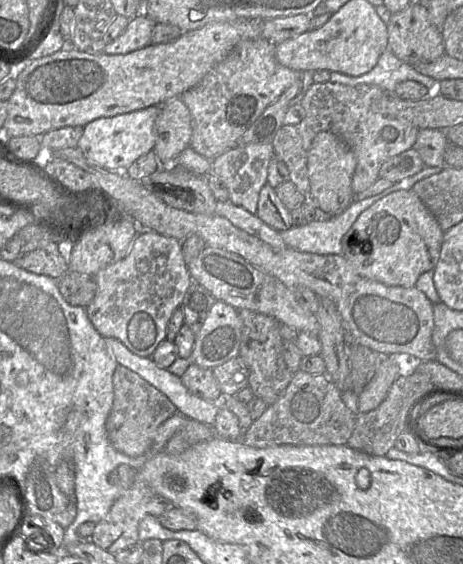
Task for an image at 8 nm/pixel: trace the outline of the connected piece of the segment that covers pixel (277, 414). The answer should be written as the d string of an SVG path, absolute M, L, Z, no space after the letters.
M294 373L283 395L243 431L240 441L254 448L278 445L346 445L357 415L344 403L339 387L324 374Z

